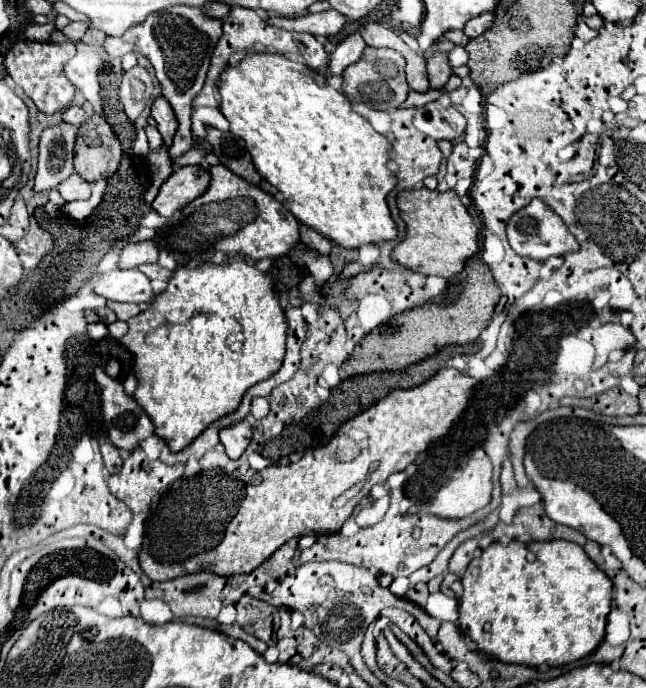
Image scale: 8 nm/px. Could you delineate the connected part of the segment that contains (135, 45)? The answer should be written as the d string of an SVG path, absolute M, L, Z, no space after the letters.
M173 6L163 12L151 14L143 24L129 28L123 36L119 36L119 38L109 36L105 40L107 52L115 58L121 58L127 52L141 52L151 60L151 64L155 68L155 76L163 86L163 96L171 102L175 116L179 120L179 128L173 136L173 144L169 146L171 162L175 162L175 158L179 158L179 154L185 154L187 150L193 148L191 102L203 88L205 74L209 68L209 58L223 32L221 26L223 26L223 22L219 18L205 16L201 12L201 8Z

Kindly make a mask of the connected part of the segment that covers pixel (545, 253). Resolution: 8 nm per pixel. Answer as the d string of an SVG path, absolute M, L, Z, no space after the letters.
M541 198L531 200L525 208L521 208L519 212L515 212L507 224L507 238L511 248L525 258L533 258L533 260L547 260L551 256L563 256L567 252L577 252L579 250L579 242L575 240L575 236L569 232L569 228L565 226L565 222L561 220L561 216L557 212L553 212L553 208L549 208Z

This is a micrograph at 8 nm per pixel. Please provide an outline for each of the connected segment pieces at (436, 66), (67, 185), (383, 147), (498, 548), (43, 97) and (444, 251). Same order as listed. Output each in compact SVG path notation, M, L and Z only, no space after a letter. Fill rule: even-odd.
M435 52L433 56L427 58L427 72L431 80L431 88L443 88L453 74L447 52Z
M71 174L69 178L63 180L63 184L59 184L59 192L63 196L65 202L71 202L71 200L83 200L83 194L89 196L89 190L91 190L91 184L85 182L79 174Z
M247 54L237 66L227 66L221 74L221 86L219 86L219 94L221 94L221 112L223 116L231 122L231 134L239 136L245 140L245 146L253 158L253 164L257 168L257 172L269 182L273 184L279 192L281 192L281 202L285 204L287 210L291 210L291 214L301 220L303 224L307 224L309 228L315 228L319 234L323 234L325 238L333 240L335 244L343 246L343 248L353 248L359 250L363 244L381 244L387 240L397 238L397 224L391 218L389 206L387 206L387 194L397 186L397 178L395 174L387 168L389 162L389 152L391 152L391 142L387 142L387 138L379 132L373 130L373 126L369 124L367 118L363 118L361 114L357 114L351 108L351 102L345 94L333 90L327 84L327 78L307 66L303 66L301 62L293 62L289 58L285 58L283 54Z
M513 540L509 544L501 544L501 542L493 542L489 548L483 550L481 558L477 560L471 560L463 578L461 578L461 584L463 584L463 594L461 594L461 600L459 600L459 628L461 632L471 638L479 650L483 650L485 654L501 660L501 662L507 662L507 664L523 664L523 666L541 666L541 664L549 664L549 666L559 666L559 664L569 664L569 662L575 662L583 656L587 656L589 652L593 652L599 642L603 642L605 638L605 624L607 624L607 614L611 610L611 592L613 592L613 582L609 580L609 576L597 568L597 564L585 554L585 550L573 542L567 542L567 540L549 540L549 542L519 542L519 540ZM527 554L535 554L535 560L529 562L527 560Z
M18 40L5 54L5 68L9 76L23 88L23 92L33 100L39 112L43 114L55 114L57 110L65 110L73 96L75 86L69 82L69 78L63 72L63 66L67 60L75 56L75 44L55 44L55 42L31 42L31 40Z
M419 188L411 192L401 192L397 196L397 206L401 210L401 218L407 224L405 240L393 250L393 258L415 272L425 276L443 276L451 278L459 274L465 262L479 252L479 228L475 220L469 216L465 204L453 190L429 190Z

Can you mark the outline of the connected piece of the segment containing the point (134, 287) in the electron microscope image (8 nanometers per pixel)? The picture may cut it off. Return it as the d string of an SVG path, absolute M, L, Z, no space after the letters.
M113 270L101 276L95 284L95 292L107 300L135 304L149 304L155 298L149 278L139 270Z

